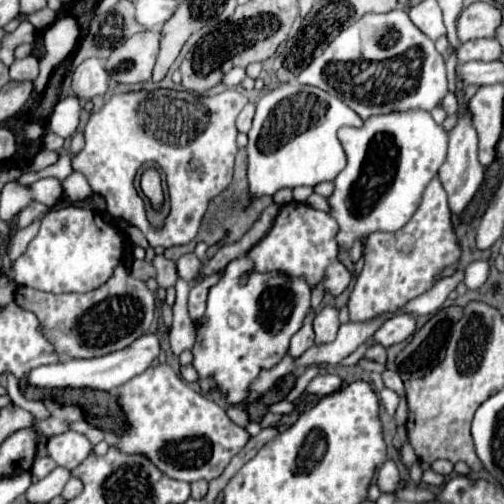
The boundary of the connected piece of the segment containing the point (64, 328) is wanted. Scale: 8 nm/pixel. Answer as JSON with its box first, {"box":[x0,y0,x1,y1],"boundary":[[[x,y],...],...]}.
{"box":[16,266,154,358],"boundary":[[[124,266],[114,270],[114,276],[94,292],[86,294],[50,294],[34,288],[16,288],[16,302],[30,308],[58,354],[70,358],[94,358],[126,348],[138,336],[150,330],[154,318],[154,294],[142,280],[128,274]]]}

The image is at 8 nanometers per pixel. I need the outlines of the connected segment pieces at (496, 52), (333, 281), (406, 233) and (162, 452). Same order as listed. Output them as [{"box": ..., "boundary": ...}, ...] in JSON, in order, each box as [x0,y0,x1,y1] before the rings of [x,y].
[{"box":[458,38,502,62],"boundary":[[[478,38],[464,42],[458,48],[458,62],[470,62],[470,60],[498,60],[502,56],[502,46],[494,38]]]},{"box":[246,202,354,296],"boundary":[[[290,202],[290,204],[284,204],[280,208],[270,232],[246,254],[246,258],[250,258],[254,262],[254,270],[260,272],[260,274],[282,272],[282,274],[286,274],[290,278],[306,280],[310,290],[314,290],[318,284],[322,284],[326,292],[330,292],[332,296],[340,296],[350,286],[354,276],[340,260],[340,246],[336,242],[336,234],[338,234],[338,222],[336,222],[334,216],[330,216],[328,212],[316,210],[316,208],[312,208],[312,206],[304,204],[304,202]]]},{"box":[348,178,462,322],"boundary":[[[434,178],[426,186],[418,210],[404,228],[398,232],[372,232],[366,238],[364,268],[348,300],[350,322],[370,322],[372,318],[400,312],[410,300],[428,292],[448,266],[460,260],[462,246],[450,218],[452,212],[446,190],[440,180]]]},{"box":[118,364,250,482],"boundary":[[[168,364],[148,368],[122,388],[118,400],[126,412],[130,428],[118,442],[122,452],[142,452],[170,478],[196,482],[218,478],[230,460],[250,440],[246,428],[234,424],[226,410],[214,400],[192,390]]]}]

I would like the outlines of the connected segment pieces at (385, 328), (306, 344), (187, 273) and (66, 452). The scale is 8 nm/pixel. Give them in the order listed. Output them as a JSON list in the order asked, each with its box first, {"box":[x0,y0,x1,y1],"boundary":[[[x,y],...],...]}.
[{"box":[374,314,416,348],"boundary":[[[396,314],[388,318],[376,332],[374,332],[374,342],[382,344],[384,348],[390,348],[394,344],[404,342],[410,338],[416,330],[416,316],[412,314]]]},{"box":[288,312,314,358],"boundary":[[[310,312],[310,316],[308,316],[306,322],[304,322],[304,326],[294,334],[294,338],[292,338],[292,342],[290,342],[290,350],[288,350],[290,356],[298,358],[298,356],[302,356],[302,354],[304,354],[304,352],[314,344],[312,318],[314,318],[314,312]]]},{"box":[178,254,204,282],"boundary":[[[184,254],[178,262],[178,276],[184,278],[186,282],[194,282],[196,274],[200,274],[204,270],[204,264],[196,258],[196,254]]]},{"box":[48,430,92,470],"boundary":[[[68,430],[60,436],[54,436],[48,440],[48,456],[62,468],[74,470],[80,466],[90,454],[92,454],[92,444],[84,434],[78,434],[74,430]]]}]

